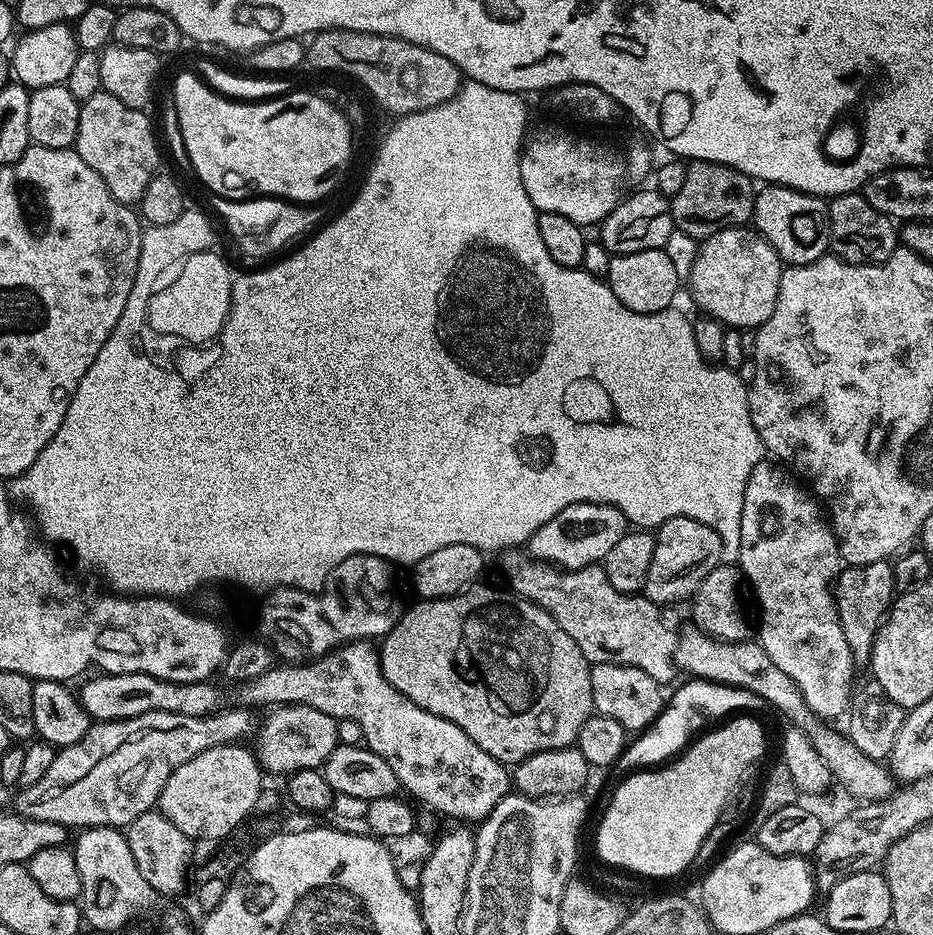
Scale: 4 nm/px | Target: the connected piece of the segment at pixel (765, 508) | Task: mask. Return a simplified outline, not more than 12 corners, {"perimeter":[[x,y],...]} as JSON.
{"perimeter":[[783,467],[746,482],[738,567],[758,643],[832,722],[854,657],[840,547]]}

